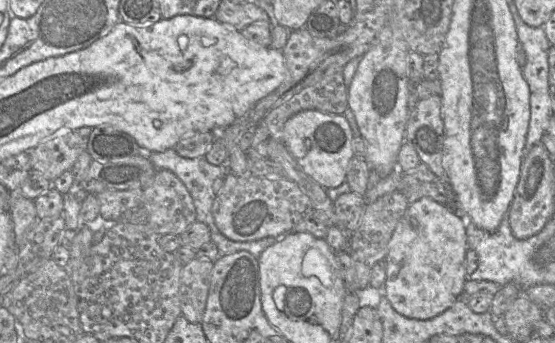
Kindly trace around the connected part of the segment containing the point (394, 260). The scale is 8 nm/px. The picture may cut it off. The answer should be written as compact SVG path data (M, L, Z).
M422 197L410 204L396 225L385 257L384 287L393 309L407 318L426 320L451 307L457 299L462 298L464 284L468 279L465 268L467 250L466 220L457 216L445 204L429 197Z

